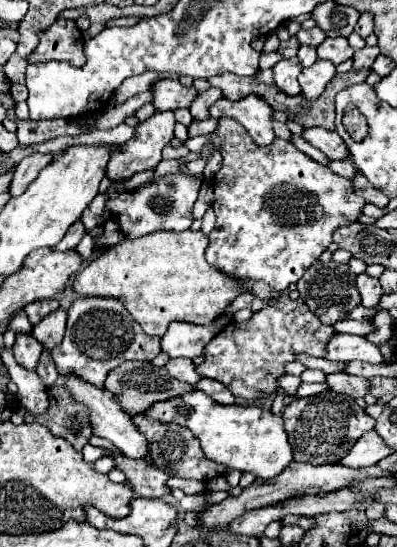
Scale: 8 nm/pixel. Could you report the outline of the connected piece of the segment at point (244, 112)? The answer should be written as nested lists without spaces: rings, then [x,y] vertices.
[[[221,98],[211,106],[211,118],[237,120],[257,146],[269,146],[275,142],[273,108],[261,98],[243,98],[241,102],[229,102],[227,98]]]

